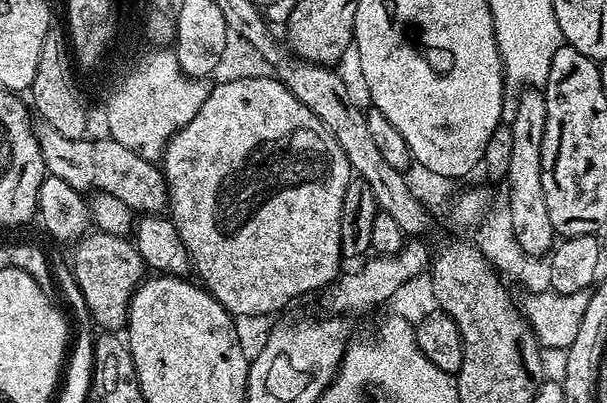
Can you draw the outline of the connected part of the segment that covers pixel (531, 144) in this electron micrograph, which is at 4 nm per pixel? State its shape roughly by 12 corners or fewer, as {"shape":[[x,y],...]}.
{"shape":[[541,89],[522,91],[504,179],[520,248],[549,255],[556,242],[544,200],[548,120]]}

